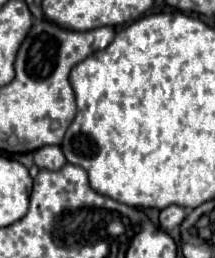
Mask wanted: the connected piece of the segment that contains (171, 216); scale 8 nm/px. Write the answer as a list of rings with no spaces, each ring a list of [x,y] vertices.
[[[167,206],[159,212],[159,224],[163,230],[175,230],[185,218],[185,210],[181,206]]]

